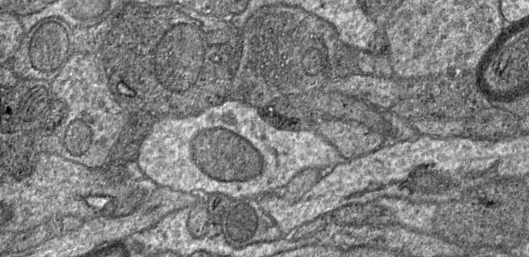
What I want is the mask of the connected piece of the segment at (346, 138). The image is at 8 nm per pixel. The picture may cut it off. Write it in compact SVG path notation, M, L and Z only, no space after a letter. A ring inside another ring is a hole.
M321 119L311 122L311 127L331 143L346 160L371 153L387 142L386 134L357 122Z

